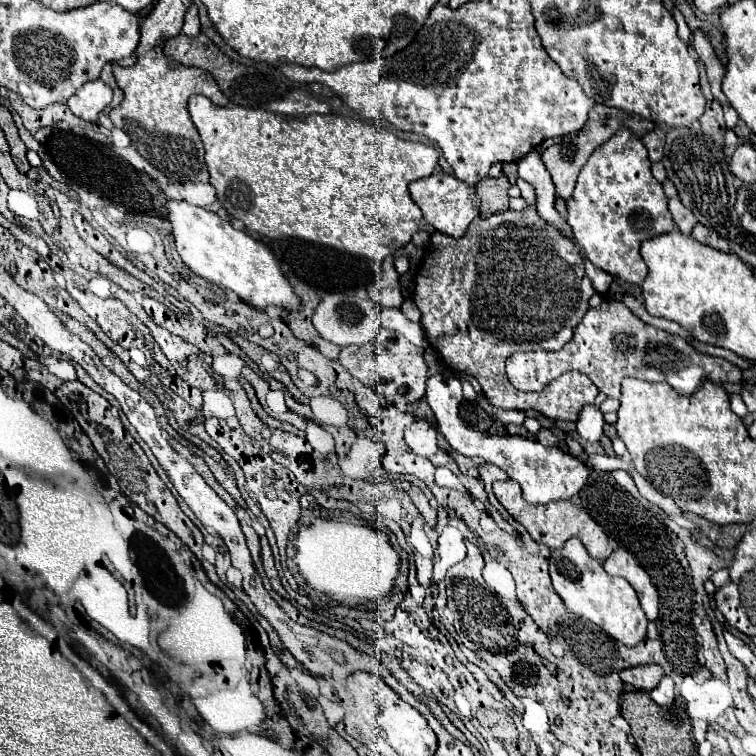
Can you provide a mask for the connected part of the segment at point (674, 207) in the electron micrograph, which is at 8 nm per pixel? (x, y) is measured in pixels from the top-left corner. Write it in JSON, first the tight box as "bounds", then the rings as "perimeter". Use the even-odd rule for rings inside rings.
{"bounds":[668,196,696,234],"perimeter":[[[676,196],[670,198],[668,210],[670,210],[672,220],[674,220],[674,224],[678,226],[678,230],[684,232],[684,234],[690,234],[692,228],[694,228],[694,224],[696,224],[696,218],[694,218],[694,214],[692,214],[688,208],[684,208],[684,206],[680,204],[680,198],[676,198]]]}

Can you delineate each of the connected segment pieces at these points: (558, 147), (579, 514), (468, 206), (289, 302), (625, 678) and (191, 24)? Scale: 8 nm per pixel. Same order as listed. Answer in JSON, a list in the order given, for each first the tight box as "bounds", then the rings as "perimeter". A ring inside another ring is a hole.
[{"bounds":[542,104,654,200],"perimeter":[[[596,104],[596,106],[590,110],[588,122],[586,122],[586,126],[584,126],[582,130],[564,136],[560,144],[554,144],[554,146],[550,146],[550,148],[546,148],[546,150],[542,152],[542,162],[544,162],[546,170],[550,172],[550,176],[552,176],[552,182],[554,182],[554,186],[556,186],[556,192],[558,192],[564,200],[572,194],[572,188],[574,188],[574,184],[576,184],[576,176],[578,176],[580,168],[586,164],[590,152],[592,152],[594,148],[598,148],[600,144],[604,144],[606,140],[610,140],[610,136],[614,136],[614,134],[616,134],[618,130],[622,130],[622,128],[628,128],[632,134],[642,136],[644,132],[652,130],[654,124],[648,122],[648,120],[640,120],[640,116],[628,116],[626,112],[616,112],[614,108],[608,108],[608,106],[604,106],[604,104]]]},{"bounds":[494,480,612,560],"perimeter":[[[514,480],[494,482],[494,494],[500,500],[500,504],[512,514],[512,518],[516,522],[520,522],[528,530],[532,540],[538,544],[546,544],[548,548],[564,548],[566,540],[578,538],[592,558],[604,560],[612,552],[604,530],[590,518],[590,514],[584,508],[574,506],[570,500],[556,500],[556,502],[550,502],[544,506],[532,506],[522,498],[522,490]]]},{"bounds":[410,172,480,238],"perimeter":[[[434,172],[432,176],[410,182],[410,196],[418,204],[418,208],[422,210],[424,220],[428,224],[434,226],[434,230],[438,230],[446,236],[452,236],[452,238],[464,236],[468,230],[468,224],[478,216],[480,202],[474,192],[474,186],[464,184],[446,172]]]},{"bounds":[164,200,300,310],"perimeter":[[[166,200],[164,206],[168,212],[166,218],[172,226],[176,250],[194,274],[206,278],[208,282],[222,284],[224,288],[232,290],[240,300],[250,302],[260,310],[268,304],[282,306],[284,310],[300,306],[300,298],[292,292],[292,286],[282,274],[278,260],[264,242],[254,240],[250,234],[232,228],[232,224],[228,220],[222,220],[218,214],[188,204],[184,200]]]},{"bounds":[620,664,664,692],"perimeter":[[[656,664],[632,666],[632,668],[626,668],[624,672],[620,672],[620,678],[624,684],[630,684],[642,692],[650,692],[652,688],[656,688],[656,684],[660,682],[662,676],[664,676],[664,670]]]},{"bounds":[182,4,200,36],"perimeter":[[[192,4],[184,14],[184,28],[182,32],[186,36],[198,36],[200,34],[200,20],[198,20],[198,8]]]}]

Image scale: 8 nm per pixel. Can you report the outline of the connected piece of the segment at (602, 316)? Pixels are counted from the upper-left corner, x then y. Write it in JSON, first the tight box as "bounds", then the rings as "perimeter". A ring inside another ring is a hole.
{"bounds":[506,296,742,398],"perimeter":[[[604,296],[598,308],[590,308],[576,326],[574,336],[556,352],[516,352],[506,360],[508,380],[526,392],[540,392],[548,382],[564,372],[578,370],[586,374],[608,398],[620,396],[620,380],[626,376],[646,382],[668,382],[680,394],[692,394],[710,380],[714,384],[740,382],[742,370],[724,358],[714,358],[692,348],[684,338],[662,332],[636,318],[624,302]]]}

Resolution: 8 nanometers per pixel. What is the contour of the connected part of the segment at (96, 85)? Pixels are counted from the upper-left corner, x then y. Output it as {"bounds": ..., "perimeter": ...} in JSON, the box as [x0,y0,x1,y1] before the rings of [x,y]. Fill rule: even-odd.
{"bounds":[68,78,112,122],"perimeter":[[[100,78],[86,82],[68,98],[68,108],[82,120],[96,122],[98,114],[112,102],[112,88]]]}

